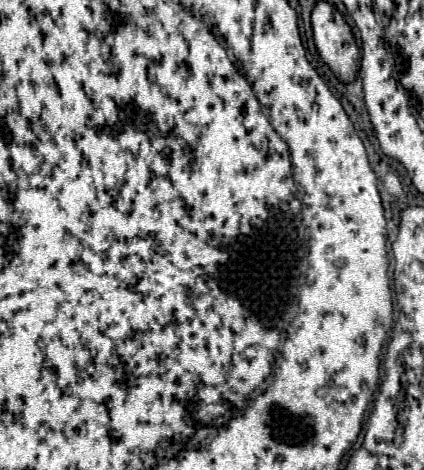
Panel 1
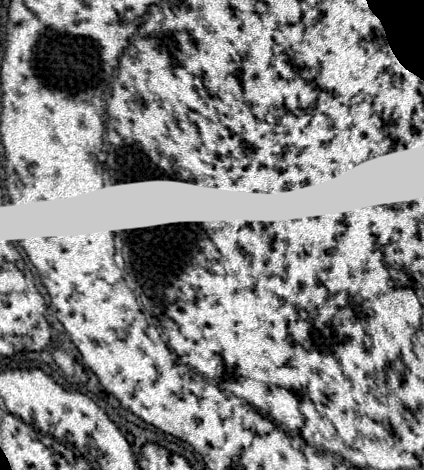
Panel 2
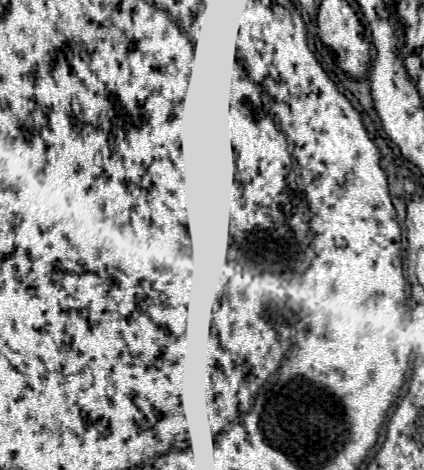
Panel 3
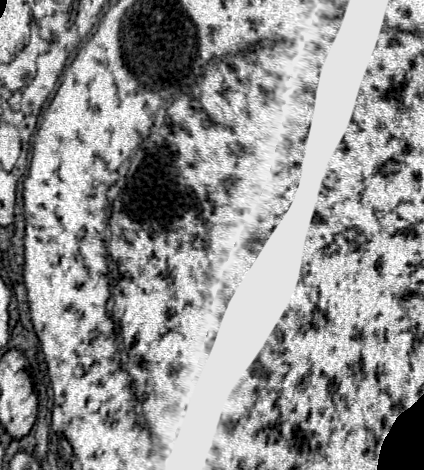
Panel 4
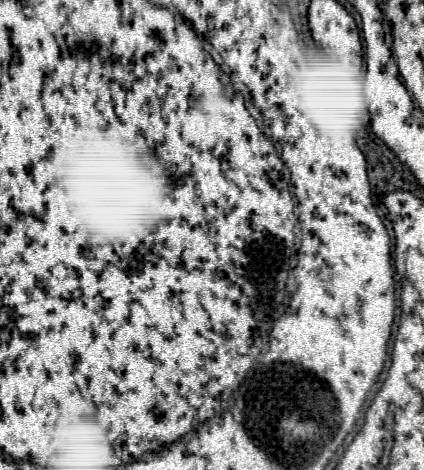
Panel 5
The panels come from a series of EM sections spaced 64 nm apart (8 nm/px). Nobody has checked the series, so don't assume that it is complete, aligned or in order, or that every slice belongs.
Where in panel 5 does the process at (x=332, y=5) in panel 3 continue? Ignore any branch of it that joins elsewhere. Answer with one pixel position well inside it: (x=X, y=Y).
(x=333, y=29)

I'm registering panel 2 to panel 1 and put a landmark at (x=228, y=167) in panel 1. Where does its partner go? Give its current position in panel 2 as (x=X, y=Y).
(x=226, y=326)

